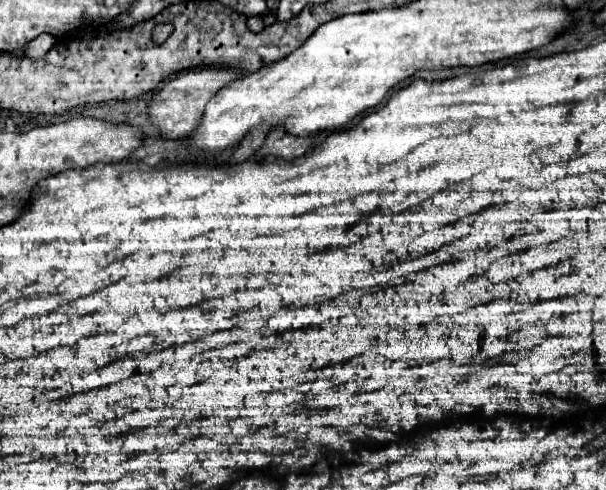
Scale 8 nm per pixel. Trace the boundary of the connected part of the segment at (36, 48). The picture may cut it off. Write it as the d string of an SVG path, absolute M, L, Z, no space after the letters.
M40 35L40 37L36 37L30 45L28 45L28 49L26 49L26 57L32 57L32 59L36 59L36 57L42 57L44 53L48 53L54 45L56 45L56 37L54 35Z

